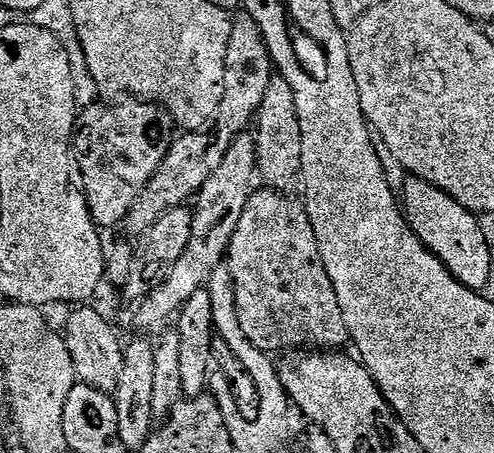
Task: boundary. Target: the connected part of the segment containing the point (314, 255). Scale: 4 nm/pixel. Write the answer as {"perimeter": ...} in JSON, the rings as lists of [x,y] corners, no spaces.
{"perimeter":[[[273,187],[257,188],[246,203],[237,230],[230,239],[226,258],[227,272],[234,279],[234,293],[238,303],[238,321],[246,339],[264,353],[281,351],[340,351],[349,344],[346,319],[342,319],[342,307],[338,307],[338,295],[334,295],[334,283],[326,275],[326,263],[322,263],[322,251],[318,247],[318,235],[310,223],[303,200],[287,197],[287,192]]]}

